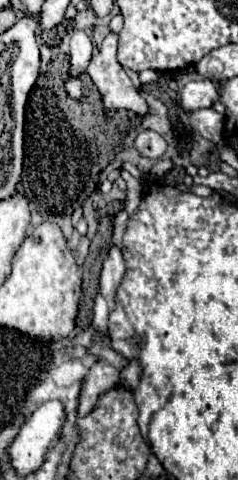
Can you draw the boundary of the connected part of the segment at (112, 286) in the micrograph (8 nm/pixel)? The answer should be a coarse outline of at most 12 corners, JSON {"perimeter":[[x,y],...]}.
{"perimeter":[[115,245],[101,271],[101,295],[109,311],[125,275],[125,259]]}

